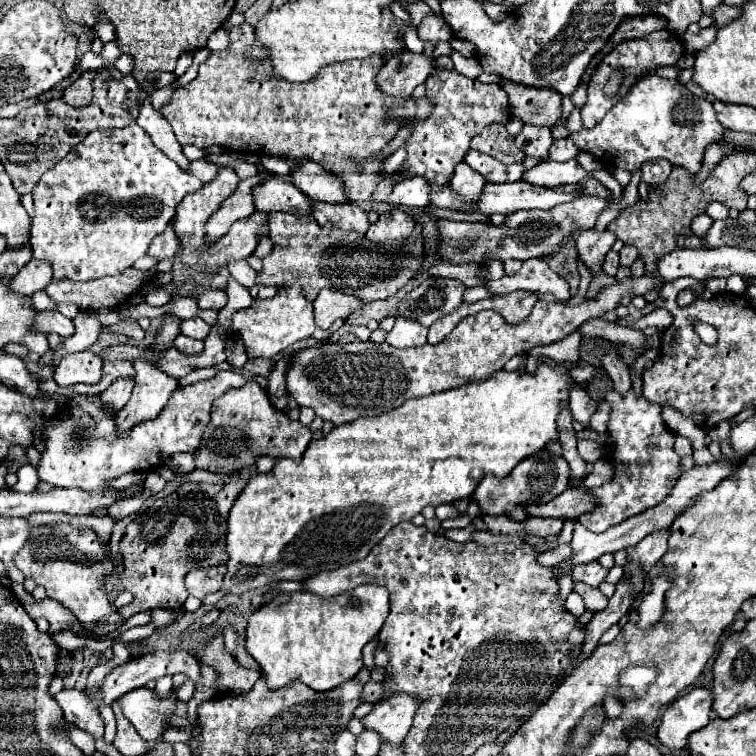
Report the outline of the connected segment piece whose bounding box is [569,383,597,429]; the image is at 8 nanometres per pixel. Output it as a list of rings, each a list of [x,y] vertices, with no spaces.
[[[573,383],[569,387],[569,391],[573,395],[569,395],[569,407],[571,407],[571,413],[573,413],[573,419],[577,419],[579,423],[583,423],[583,427],[587,429],[589,425],[589,419],[591,415],[595,413],[597,409],[597,403],[587,395],[587,391],[583,387],[579,387],[577,383]]]

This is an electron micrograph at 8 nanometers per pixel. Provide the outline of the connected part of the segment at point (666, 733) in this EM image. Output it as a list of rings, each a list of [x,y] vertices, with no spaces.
[[[695,687],[685,697],[673,701],[663,717],[657,731],[659,741],[671,749],[683,749],[687,737],[705,727],[713,717],[713,693],[707,687]]]

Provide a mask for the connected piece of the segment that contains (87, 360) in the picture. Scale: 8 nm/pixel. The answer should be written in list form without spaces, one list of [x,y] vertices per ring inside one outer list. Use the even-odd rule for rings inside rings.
[[[93,351],[67,353],[55,369],[53,379],[61,387],[77,385],[77,383],[97,383],[101,379],[101,357]]]

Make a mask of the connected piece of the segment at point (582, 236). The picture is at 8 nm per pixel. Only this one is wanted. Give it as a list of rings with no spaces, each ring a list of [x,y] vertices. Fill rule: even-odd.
[[[585,229],[579,231],[577,235],[573,235],[575,243],[577,243],[577,251],[581,261],[591,269],[591,271],[601,271],[601,263],[603,257],[607,255],[607,251],[611,249],[611,245],[615,243],[615,235],[605,229],[605,231],[597,231],[597,229]]]

